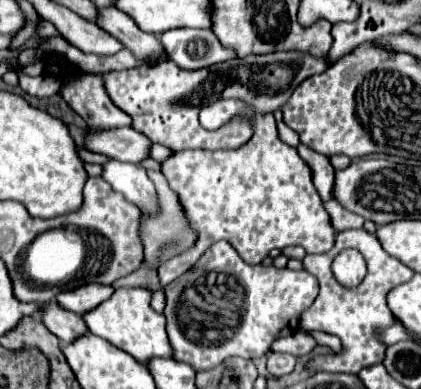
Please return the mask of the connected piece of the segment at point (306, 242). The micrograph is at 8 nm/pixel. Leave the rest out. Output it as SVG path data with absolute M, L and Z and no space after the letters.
M272 114L256 116L254 128L252 140L238 150L182 150L162 162L170 188L180 194L180 202L198 232L194 248L158 268L162 284L180 278L218 240L230 242L248 264L260 264L274 248L302 246L308 254L322 254L334 246L338 232L312 186L308 164L296 148L280 140Z

